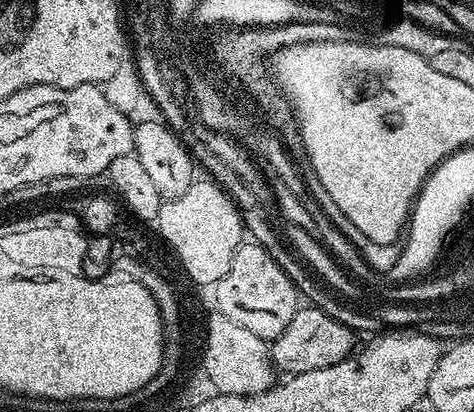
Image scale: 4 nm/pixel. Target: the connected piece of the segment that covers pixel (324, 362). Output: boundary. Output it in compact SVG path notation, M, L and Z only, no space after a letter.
M300 307L296 315L292 315L292 323L284 327L279 337L274 338L270 345L270 359L275 370L283 374L293 375L312 371L320 367L332 367L332 363L340 363L345 357L355 352L355 330L337 321L333 312L317 307Z

